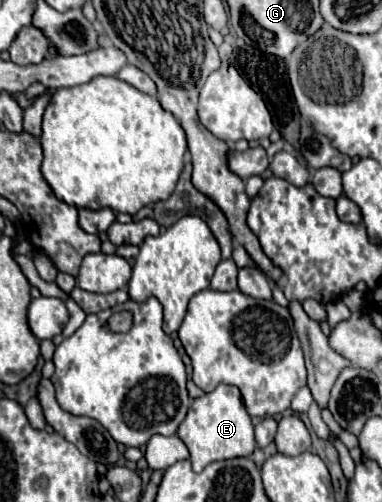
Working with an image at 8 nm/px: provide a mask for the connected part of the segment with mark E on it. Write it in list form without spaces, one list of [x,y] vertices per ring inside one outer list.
[[[219,384],[213,392],[195,398],[185,420],[179,424],[177,436],[189,448],[191,454],[189,460],[195,472],[201,472],[211,462],[249,456],[255,450],[253,424],[241,400],[241,392],[237,386],[229,386],[229,384]]]

